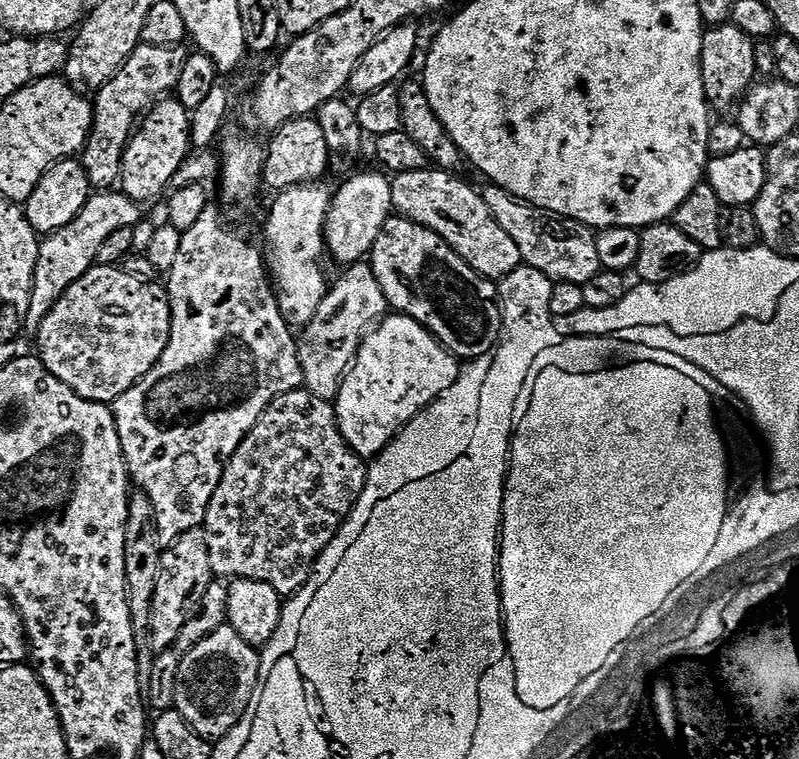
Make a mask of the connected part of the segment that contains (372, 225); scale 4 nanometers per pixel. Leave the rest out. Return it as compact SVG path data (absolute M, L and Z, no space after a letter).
M366 172L352 177L341 186L338 192L335 191L331 199L324 226L325 249L329 256L331 254L340 263L340 266L361 263L373 253L385 231L388 212L393 211L391 179L383 173L377 173Z

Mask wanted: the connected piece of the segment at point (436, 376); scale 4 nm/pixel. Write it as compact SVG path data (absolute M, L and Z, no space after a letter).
M389 314L368 333L368 337L362 342L362 346L358 350L356 359L353 360L351 368L344 375L344 381L340 384L340 392L334 401L334 421L338 427L338 435L344 439L345 444L352 449L353 453L360 458L375 458L379 456L380 451L392 441L396 435L403 430L418 413L423 412L426 408L431 408L437 400L439 400L445 392L448 392L454 386L455 380L459 377L462 364L457 357L448 351L447 347L433 335L427 327L418 323L414 317L401 314Z

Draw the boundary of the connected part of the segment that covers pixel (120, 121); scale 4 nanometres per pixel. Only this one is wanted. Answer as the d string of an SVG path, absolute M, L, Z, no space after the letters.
M141 43L130 54L127 64L122 65L95 93L96 100L91 101L92 128L88 131L88 141L84 143L82 153L82 163L93 189L112 190L117 187L123 154L138 128L138 122L144 120L161 98L167 97L175 89L178 65L182 60L180 54L169 48L154 48Z

